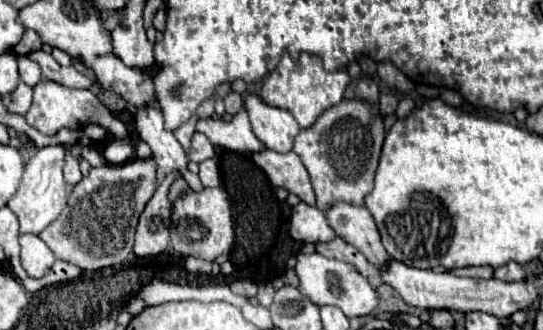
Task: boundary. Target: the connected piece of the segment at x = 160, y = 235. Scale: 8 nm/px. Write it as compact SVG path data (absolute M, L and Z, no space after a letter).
M171 171L163 179L163 183L157 187L149 203L145 205L145 211L139 217L137 233L135 233L135 245L133 253L137 257L149 257L159 255L169 245L169 225L171 225L171 207L173 203L167 199L167 193L175 179L179 179L179 171Z

